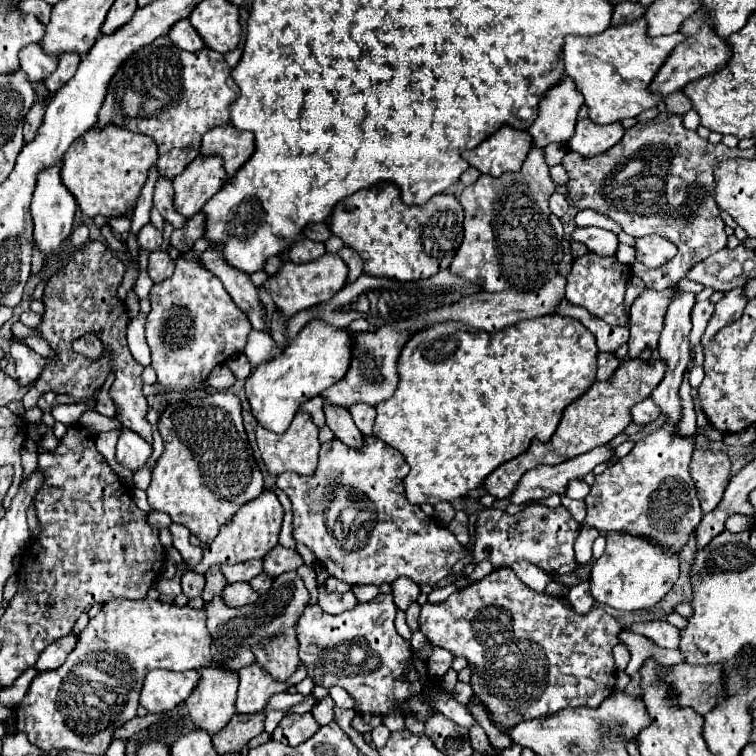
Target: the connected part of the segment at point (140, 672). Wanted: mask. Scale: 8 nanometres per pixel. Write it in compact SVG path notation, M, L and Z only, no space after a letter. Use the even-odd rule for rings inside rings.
M111 599L103 605L101 613L95 615L85 631L79 635L77 647L69 659L53 669L39 673L25 699L15 707L17 731L25 733L27 739L49 751L49 749L75 749L83 753L105 755L113 733L129 719L137 715L139 693L143 679L153 669L167 669L175 672L205 669L211 665L211 635L205 627L205 611L191 607L177 607L173 603L163 603L155 599Z

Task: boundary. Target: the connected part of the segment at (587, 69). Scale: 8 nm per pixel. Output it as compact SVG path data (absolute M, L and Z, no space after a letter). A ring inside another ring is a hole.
M645 19L619 27L609 27L593 37L565 37L563 61L565 73L583 93L589 117L595 123L615 123L625 117L637 117L641 111L657 107L659 99L647 91L647 85L667 59L667 55L685 39L681 33L665 37L647 37Z

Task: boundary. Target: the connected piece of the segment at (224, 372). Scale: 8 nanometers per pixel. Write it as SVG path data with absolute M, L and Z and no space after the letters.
M217 365L213 369L213 375L209 377L209 385L219 389L219 391L225 391L225 389L233 387L235 381L237 381L237 377L233 375L233 371L227 365Z

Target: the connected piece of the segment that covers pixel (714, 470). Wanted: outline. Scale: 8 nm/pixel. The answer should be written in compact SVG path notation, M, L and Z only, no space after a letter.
M695 449L691 461L691 477L695 481L703 513L711 513L719 507L729 481L729 465L731 461L725 453Z

